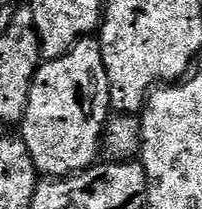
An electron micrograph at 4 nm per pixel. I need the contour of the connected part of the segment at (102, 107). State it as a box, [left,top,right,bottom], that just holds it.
[19,37,111,179]

